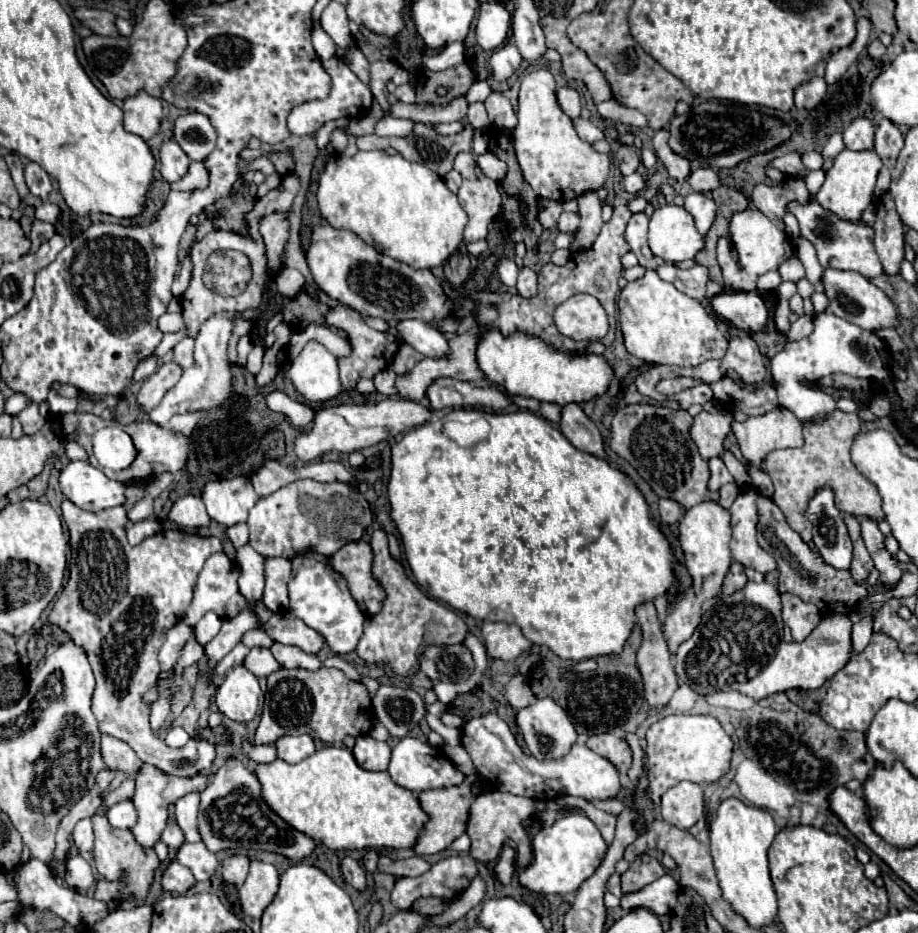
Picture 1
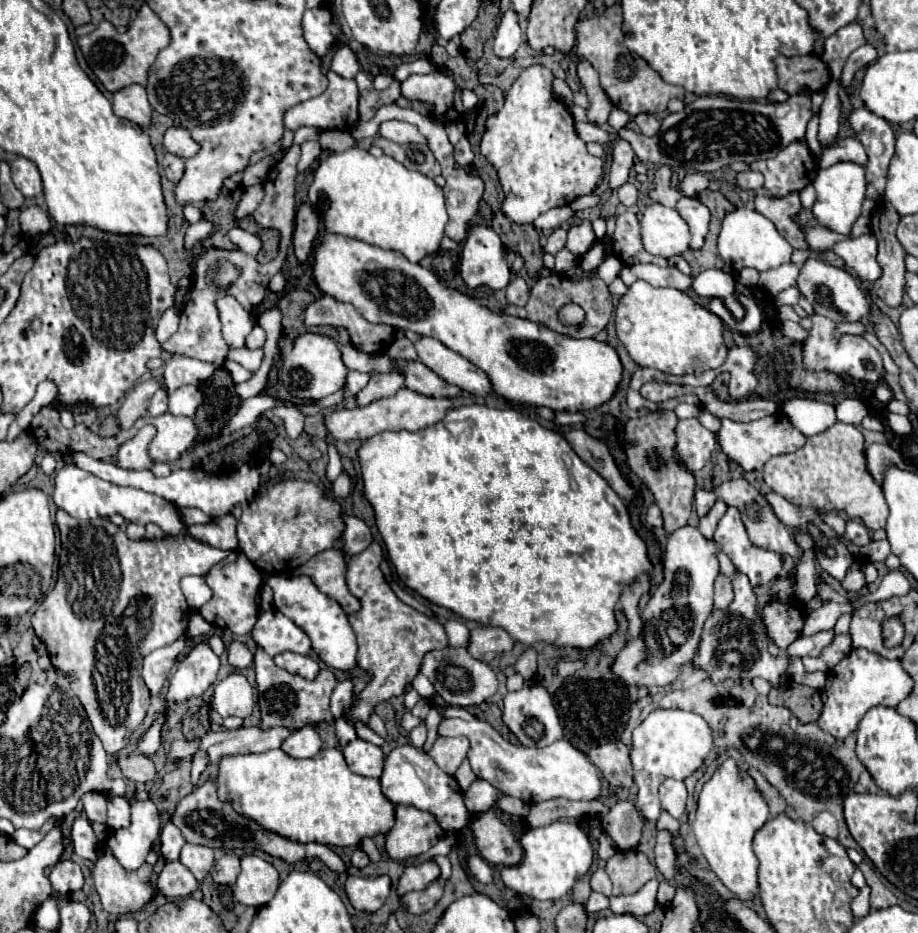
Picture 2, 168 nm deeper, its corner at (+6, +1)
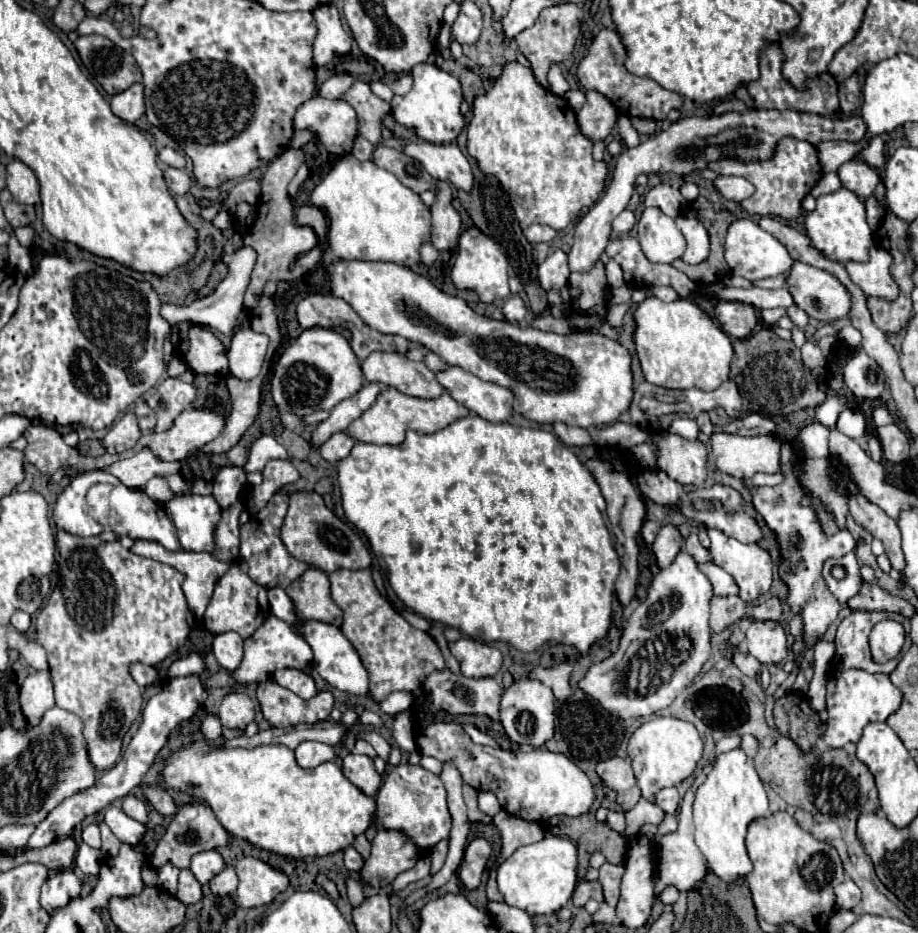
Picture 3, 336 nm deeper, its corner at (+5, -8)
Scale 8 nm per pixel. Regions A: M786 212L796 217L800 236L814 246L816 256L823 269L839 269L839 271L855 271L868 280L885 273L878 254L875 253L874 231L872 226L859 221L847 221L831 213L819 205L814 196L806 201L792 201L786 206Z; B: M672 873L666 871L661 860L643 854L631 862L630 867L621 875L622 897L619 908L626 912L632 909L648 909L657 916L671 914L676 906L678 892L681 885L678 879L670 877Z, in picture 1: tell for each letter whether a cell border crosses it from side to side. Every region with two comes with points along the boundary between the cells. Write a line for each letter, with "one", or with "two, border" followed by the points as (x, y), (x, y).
A: one
B: two, border (666, 871), (662, 876), (659, 876), (642, 888), (623, 894)

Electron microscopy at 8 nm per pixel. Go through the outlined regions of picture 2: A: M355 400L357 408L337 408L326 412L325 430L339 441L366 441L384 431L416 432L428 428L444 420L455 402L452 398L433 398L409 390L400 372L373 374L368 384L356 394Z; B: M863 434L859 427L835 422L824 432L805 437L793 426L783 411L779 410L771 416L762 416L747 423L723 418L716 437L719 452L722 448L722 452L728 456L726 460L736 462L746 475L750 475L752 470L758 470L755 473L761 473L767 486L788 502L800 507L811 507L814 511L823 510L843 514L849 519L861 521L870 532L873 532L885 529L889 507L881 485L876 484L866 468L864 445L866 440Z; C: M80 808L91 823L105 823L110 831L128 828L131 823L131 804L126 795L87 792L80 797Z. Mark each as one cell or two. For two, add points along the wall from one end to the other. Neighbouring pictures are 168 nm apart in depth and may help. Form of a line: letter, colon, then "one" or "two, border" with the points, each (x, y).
A: two, border (404, 387), (400, 387), (392, 395), (380, 397), (357, 407)
B: two, border (807, 437), (805, 442), (796, 451), (774, 455), (762, 467), (761, 472)
C: two, border (107, 795), (106, 809), (105, 822)

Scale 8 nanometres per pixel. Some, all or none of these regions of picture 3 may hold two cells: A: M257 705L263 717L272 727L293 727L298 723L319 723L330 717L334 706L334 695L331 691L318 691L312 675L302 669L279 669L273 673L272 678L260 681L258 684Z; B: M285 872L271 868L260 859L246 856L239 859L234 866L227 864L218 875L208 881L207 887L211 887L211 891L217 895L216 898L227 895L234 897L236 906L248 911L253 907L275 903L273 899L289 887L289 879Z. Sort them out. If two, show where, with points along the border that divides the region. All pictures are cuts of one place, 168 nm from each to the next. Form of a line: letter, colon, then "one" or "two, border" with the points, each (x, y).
A: two, border (271, 678), (274, 678), (282, 686), (289, 688), (302, 698), (308, 699), (318, 691)
B: two, border (234, 866), (238, 880), (234, 897)

